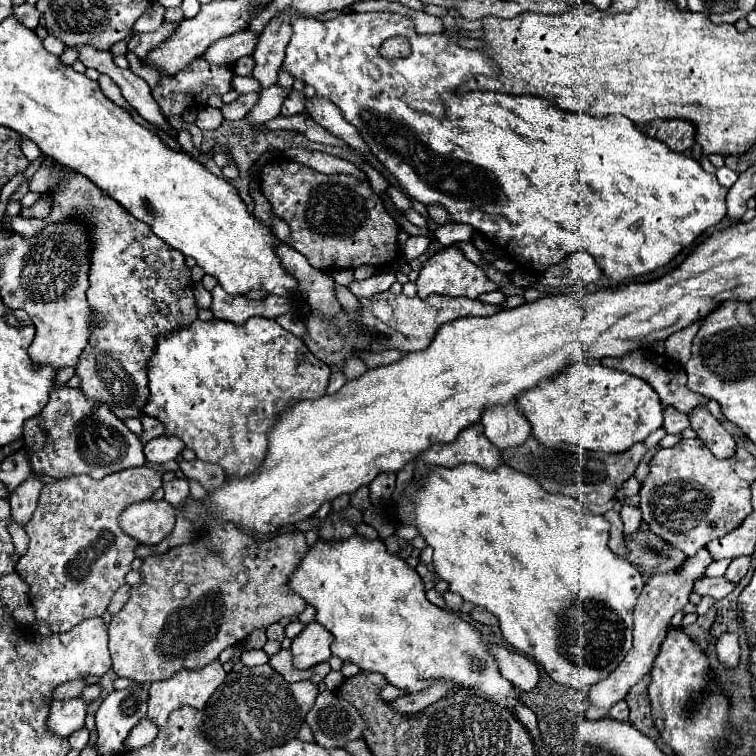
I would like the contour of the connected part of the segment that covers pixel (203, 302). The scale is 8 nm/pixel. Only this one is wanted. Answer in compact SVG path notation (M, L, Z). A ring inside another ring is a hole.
M201 283L195 285L195 299L197 299L197 307L199 309L209 309L209 305L211 305L211 293L205 291L205 287Z

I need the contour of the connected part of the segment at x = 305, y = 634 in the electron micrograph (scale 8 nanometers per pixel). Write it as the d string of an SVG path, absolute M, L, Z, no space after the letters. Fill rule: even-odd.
M317 621L305 625L305 629L293 639L291 653L293 653L293 665L299 669L309 669L317 663L323 663L331 657L329 645L333 643L331 633L319 625Z

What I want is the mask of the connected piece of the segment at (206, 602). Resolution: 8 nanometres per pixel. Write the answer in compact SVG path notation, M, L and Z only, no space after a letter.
M219 529L219 533L205 533L199 541L193 541L189 545L173 547L165 555L151 555L151 557L147 557L143 561L141 571L139 571L141 573L141 583L137 587L131 587L129 601L123 605L123 609L117 615L113 615L113 619L109 623L109 651L111 651L111 659L113 659L113 671L119 677L127 677L127 679L133 679L137 683L163 681L163 679L171 677L173 673L177 673L181 669L201 669L201 667L205 667L207 663L215 661L223 649L241 643L257 627L269 627L271 623L277 623L283 617L299 615L305 609L305 599L299 597L295 591L291 591L289 579L291 579L291 573L299 567L303 555L307 555L307 549L309 547L305 543L305 533L303 531L283 533L283 535L277 535L275 539L265 541L265 543L257 543L251 537L247 537L245 533L239 533L239 529Z

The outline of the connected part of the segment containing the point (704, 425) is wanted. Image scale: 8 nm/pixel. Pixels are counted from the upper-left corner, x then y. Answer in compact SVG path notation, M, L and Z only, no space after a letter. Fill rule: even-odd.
M695 409L691 417L691 427L697 431L699 439L707 445L707 449L719 457L719 459L729 459L735 455L737 443L733 435L709 413L709 409Z

